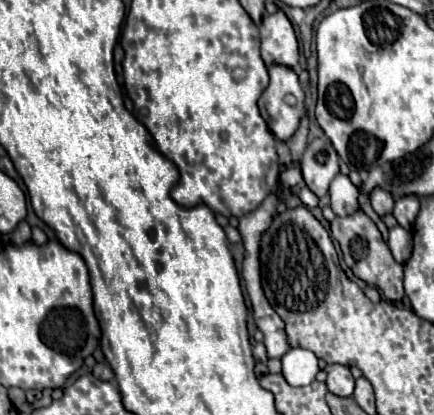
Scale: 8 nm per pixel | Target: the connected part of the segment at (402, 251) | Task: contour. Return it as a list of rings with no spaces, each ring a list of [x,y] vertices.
[[[400,226],[392,228],[390,236],[388,236],[388,246],[390,246],[394,260],[400,264],[406,264],[408,258],[412,256],[412,232],[404,230]]]

